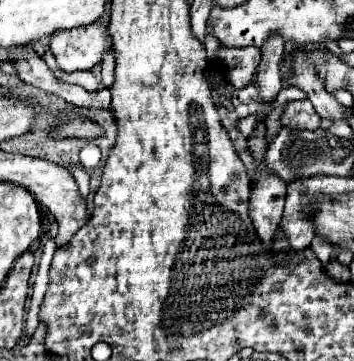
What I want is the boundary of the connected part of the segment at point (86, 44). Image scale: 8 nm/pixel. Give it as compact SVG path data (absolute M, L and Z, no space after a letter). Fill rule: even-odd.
M84 25L66 31L58 31L50 37L50 49L58 61L58 67L72 73L84 71L102 61L102 53L112 47L110 33L104 33L100 25Z

